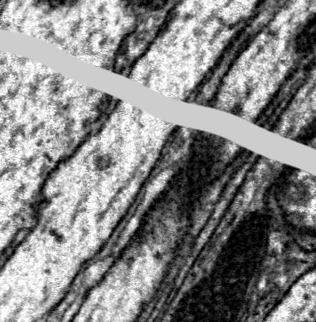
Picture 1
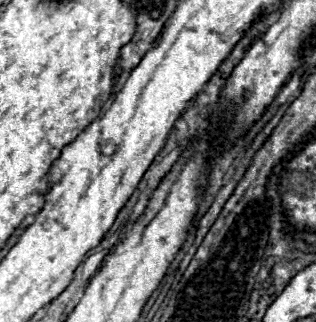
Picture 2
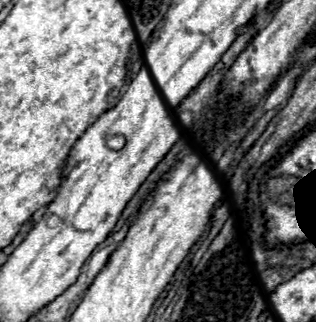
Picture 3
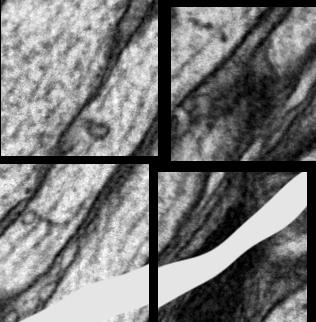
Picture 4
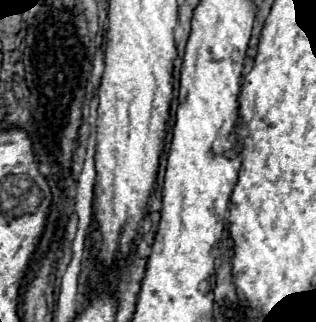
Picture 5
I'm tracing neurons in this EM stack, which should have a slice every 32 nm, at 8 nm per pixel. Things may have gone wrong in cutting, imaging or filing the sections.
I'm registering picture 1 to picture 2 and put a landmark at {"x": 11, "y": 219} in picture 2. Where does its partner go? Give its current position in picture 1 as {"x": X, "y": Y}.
{"x": 7, "y": 232}

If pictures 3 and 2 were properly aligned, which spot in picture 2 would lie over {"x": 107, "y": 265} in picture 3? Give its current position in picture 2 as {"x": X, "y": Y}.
{"x": 99, "y": 269}

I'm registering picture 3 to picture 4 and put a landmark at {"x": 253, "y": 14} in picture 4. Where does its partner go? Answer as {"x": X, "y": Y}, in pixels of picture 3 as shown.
{"x": 239, "y": 20}

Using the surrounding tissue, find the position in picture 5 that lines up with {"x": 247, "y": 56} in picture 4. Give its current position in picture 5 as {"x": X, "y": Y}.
{"x": 126, "y": 290}

